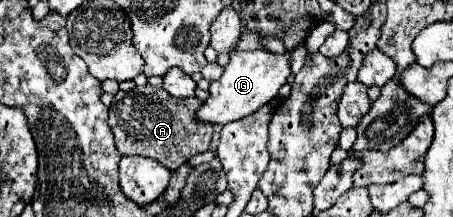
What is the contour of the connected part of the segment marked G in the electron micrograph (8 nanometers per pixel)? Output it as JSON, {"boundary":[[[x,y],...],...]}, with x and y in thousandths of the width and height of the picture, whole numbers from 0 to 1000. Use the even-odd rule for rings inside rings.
{"boundary":[[[558,230],[558,240],[514,240],[506,295],[492,313],[492,341],[483,369],[466,378],[461,396],[461,452],[448,461],[444,498],[435,507],[435,562],[457,571],[501,571],[514,553],[532,553],[550,525],[558,525],[581,479],[598,470],[616,406],[638,359],[638,267],[634,249],[598,249],[585,230]]]}

